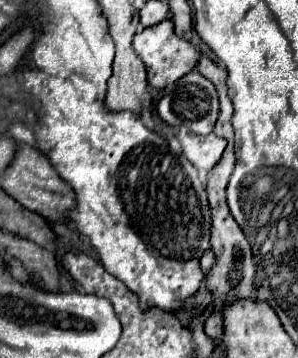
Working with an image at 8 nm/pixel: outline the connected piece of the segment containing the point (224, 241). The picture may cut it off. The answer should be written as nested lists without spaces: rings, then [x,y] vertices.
[[[220,161],[216,169],[208,173],[208,201],[212,207],[212,253],[214,253],[214,265],[206,275],[206,289],[212,293],[214,309],[210,317],[204,323],[204,333],[208,333],[214,341],[222,339],[222,311],[226,303],[238,301],[238,299],[258,299],[258,287],[256,287],[256,267],[252,261],[250,245],[242,233],[242,229],[236,225],[234,217],[230,215],[228,203],[226,203],[226,185],[232,175],[234,161]]]

